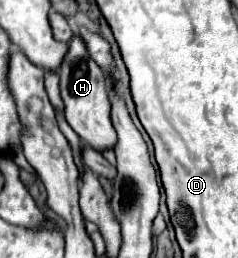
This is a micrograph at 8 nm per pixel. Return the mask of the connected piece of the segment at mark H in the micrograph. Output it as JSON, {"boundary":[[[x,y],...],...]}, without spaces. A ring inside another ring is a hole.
{"boundary":[[[74,33],[68,43],[68,53],[58,69],[60,75],[60,91],[64,101],[64,115],[70,127],[80,135],[84,145],[94,147],[96,151],[104,151],[116,145],[116,131],[110,121],[110,99],[106,89],[106,79],[102,69],[98,69],[96,61],[86,53],[86,43],[82,43],[80,35]]]}

